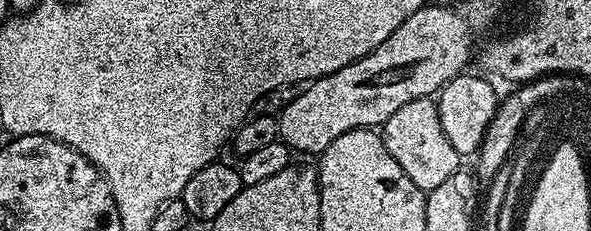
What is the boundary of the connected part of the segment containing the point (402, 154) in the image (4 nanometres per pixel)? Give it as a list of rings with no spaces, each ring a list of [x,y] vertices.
[[[434,98],[414,99],[409,101],[409,105],[401,105],[401,109],[393,113],[393,117],[384,121],[381,134],[385,149],[389,149],[389,157],[393,157],[393,161],[397,161],[401,169],[405,169],[405,177],[409,177],[409,181],[413,181],[413,185],[417,185],[425,193],[437,189],[437,185],[442,185],[446,179],[453,177],[455,171],[460,170],[461,157],[457,149],[449,145],[449,137],[445,137],[445,129],[441,129],[439,105]]]

